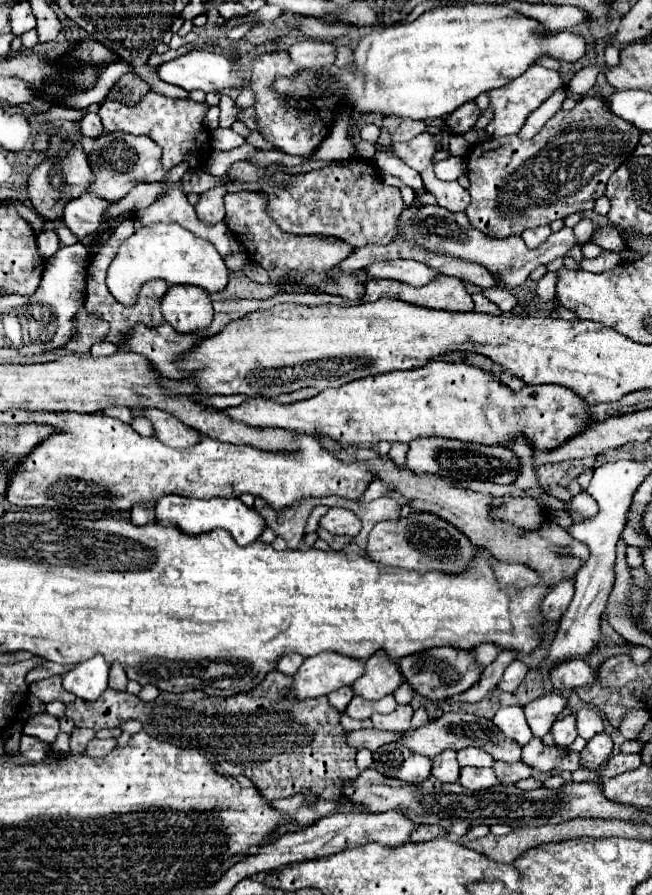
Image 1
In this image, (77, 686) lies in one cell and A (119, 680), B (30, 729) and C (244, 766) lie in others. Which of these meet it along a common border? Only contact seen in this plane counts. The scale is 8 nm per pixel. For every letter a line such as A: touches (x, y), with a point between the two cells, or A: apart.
A: touches (108, 675)
B: apart
C: touches (76, 695)

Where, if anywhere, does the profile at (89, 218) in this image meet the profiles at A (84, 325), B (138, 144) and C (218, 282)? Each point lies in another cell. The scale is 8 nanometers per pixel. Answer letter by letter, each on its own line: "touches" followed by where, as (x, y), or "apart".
A: apart
B: touches (100, 196)
C: apart

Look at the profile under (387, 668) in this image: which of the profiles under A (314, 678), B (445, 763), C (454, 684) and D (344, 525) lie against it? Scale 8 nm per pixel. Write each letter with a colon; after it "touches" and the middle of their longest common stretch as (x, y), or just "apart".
A: touches (362, 674)
B: apart
C: touches (400, 671)
D: apart

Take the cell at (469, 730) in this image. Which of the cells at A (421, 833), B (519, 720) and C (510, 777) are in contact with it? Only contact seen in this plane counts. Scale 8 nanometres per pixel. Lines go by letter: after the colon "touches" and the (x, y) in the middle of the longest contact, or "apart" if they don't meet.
A: apart
B: touches (504, 734)
C: touches (507, 762)

